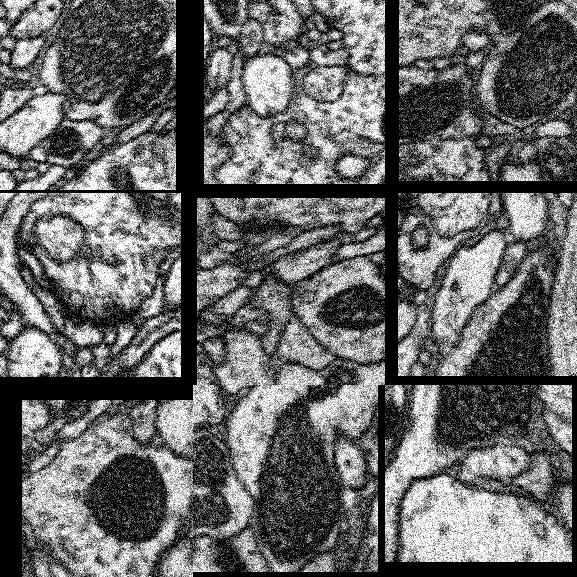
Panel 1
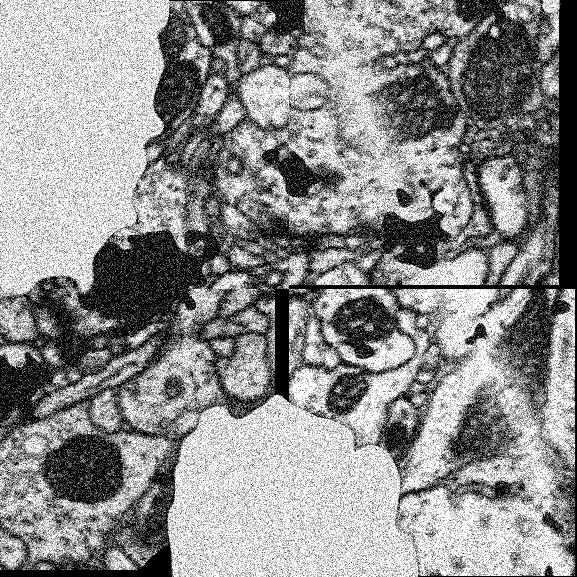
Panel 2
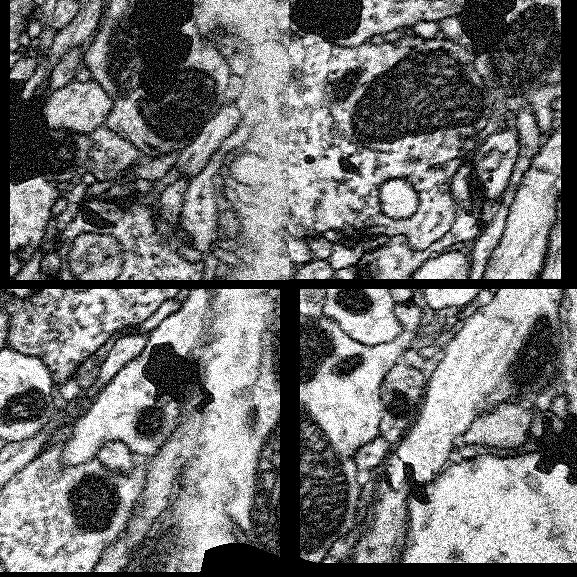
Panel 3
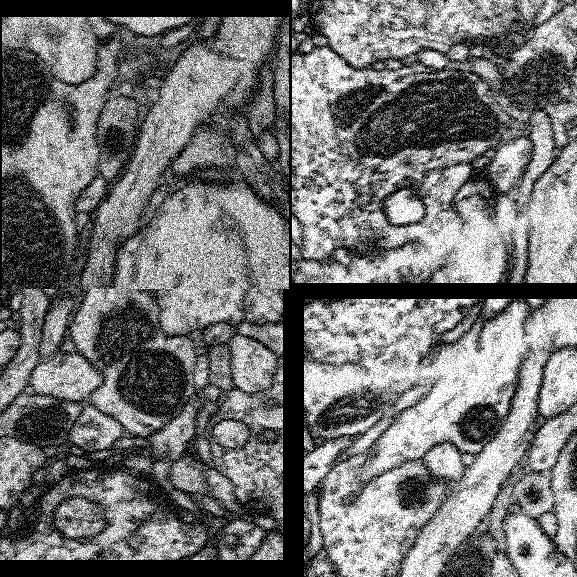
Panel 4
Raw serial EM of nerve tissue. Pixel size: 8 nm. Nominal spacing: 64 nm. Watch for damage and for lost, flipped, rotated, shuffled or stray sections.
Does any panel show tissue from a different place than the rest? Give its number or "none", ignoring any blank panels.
none

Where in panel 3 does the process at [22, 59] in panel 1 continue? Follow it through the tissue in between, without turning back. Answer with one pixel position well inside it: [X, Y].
[66, 10]

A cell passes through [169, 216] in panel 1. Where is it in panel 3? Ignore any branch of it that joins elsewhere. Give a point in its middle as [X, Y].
[63, 328]

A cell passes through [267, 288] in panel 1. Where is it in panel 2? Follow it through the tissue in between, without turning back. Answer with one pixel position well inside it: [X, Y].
[293, 315]

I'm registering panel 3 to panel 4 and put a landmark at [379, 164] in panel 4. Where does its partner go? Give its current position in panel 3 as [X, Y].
[379, 147]

